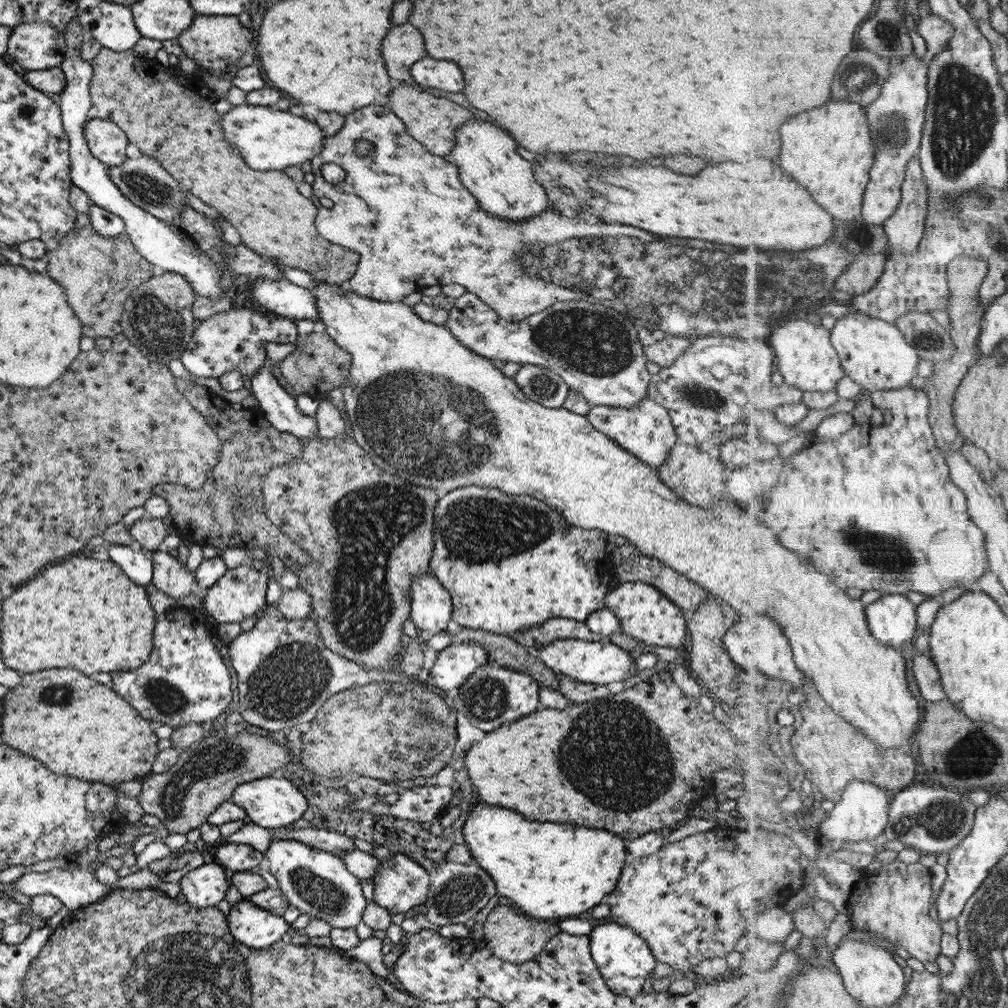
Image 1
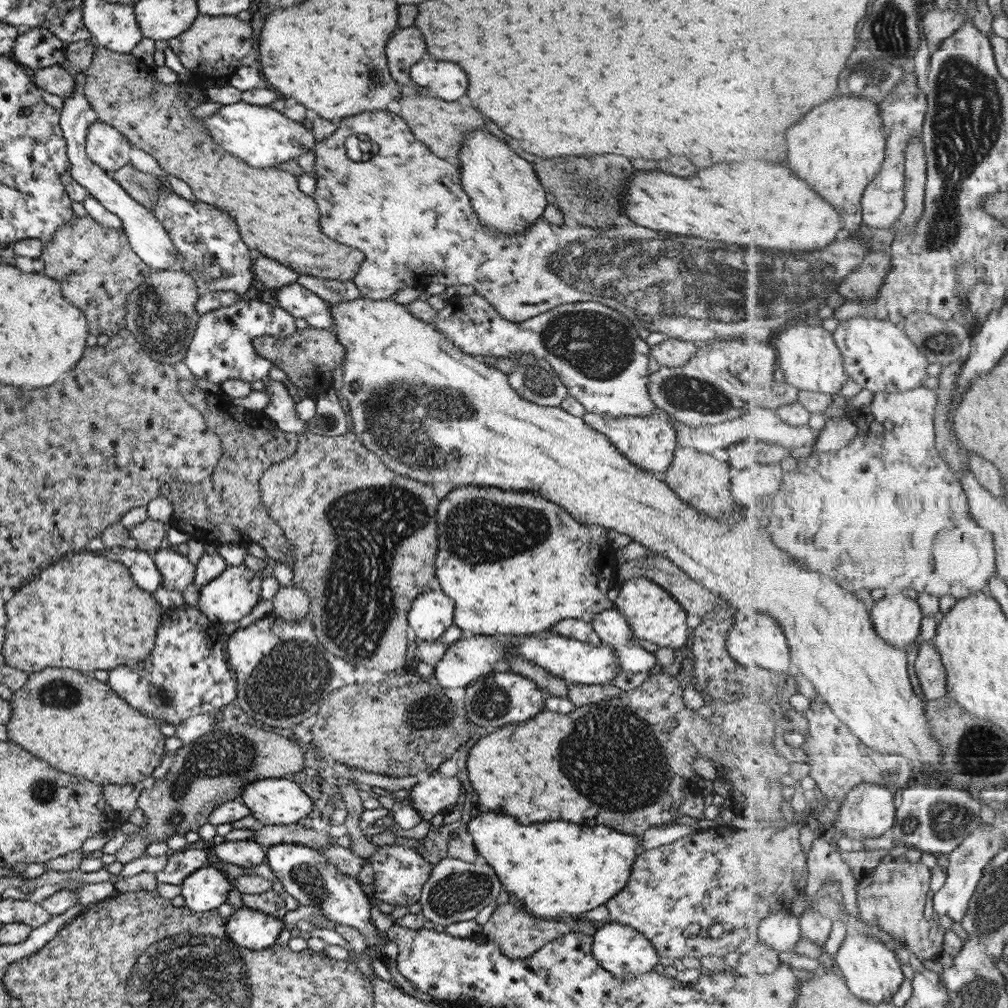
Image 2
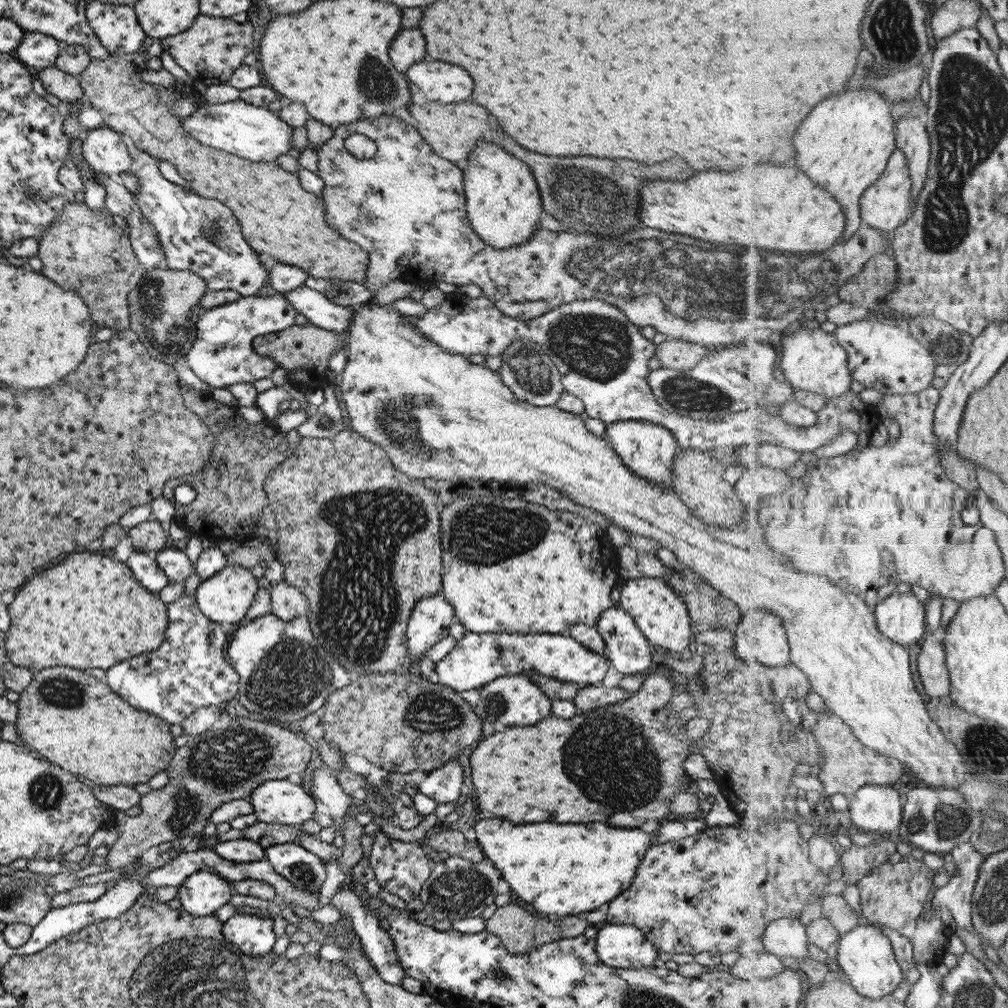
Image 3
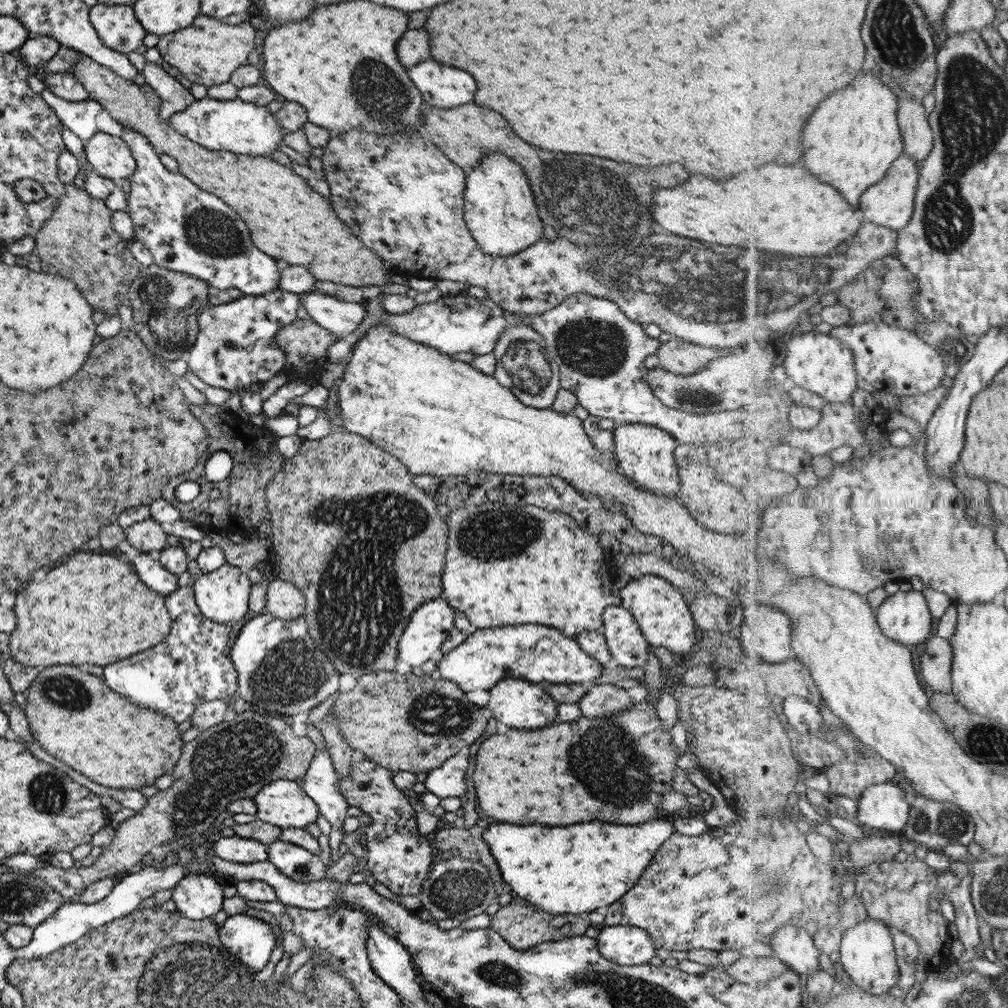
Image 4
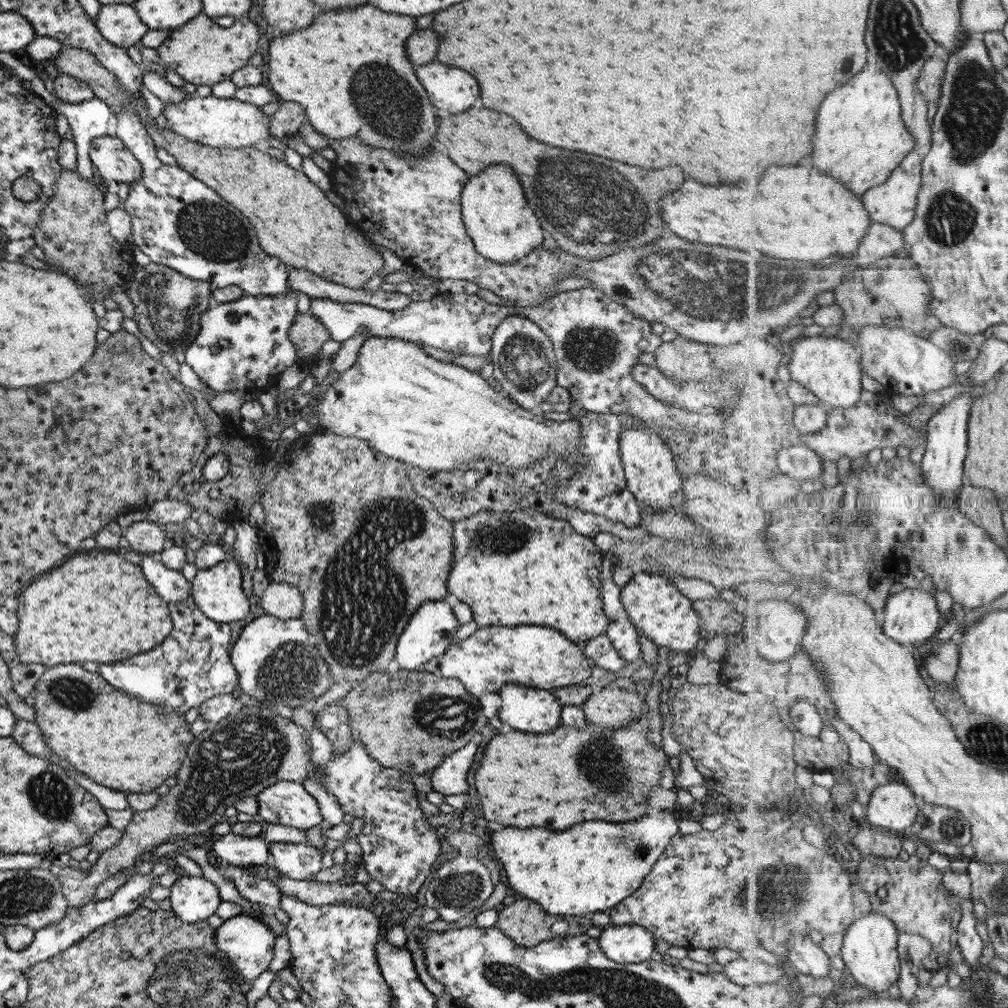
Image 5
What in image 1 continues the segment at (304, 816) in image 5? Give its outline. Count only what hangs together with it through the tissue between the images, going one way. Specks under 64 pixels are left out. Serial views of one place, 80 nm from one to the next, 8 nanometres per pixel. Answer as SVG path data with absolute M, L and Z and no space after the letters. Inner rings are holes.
M279 775L265 776L238 784L231 793L230 801L245 811L251 823L266 829L286 827L299 820L308 807L305 798L295 786Z

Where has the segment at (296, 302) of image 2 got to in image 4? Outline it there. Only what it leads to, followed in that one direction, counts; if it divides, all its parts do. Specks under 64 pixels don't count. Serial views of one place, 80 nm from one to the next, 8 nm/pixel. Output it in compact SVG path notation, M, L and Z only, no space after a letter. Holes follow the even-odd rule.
M317 291L298 294L301 306L315 323L341 339L365 318L365 303L345 302Z

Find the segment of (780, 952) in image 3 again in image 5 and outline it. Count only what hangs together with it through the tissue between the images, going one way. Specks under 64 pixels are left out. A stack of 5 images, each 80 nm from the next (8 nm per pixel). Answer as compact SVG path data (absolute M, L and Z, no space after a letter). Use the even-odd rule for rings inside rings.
M793 934L793 938L789 939L789 959L789 969L801 970L803 974L817 979L825 978L832 967L822 946L803 934Z

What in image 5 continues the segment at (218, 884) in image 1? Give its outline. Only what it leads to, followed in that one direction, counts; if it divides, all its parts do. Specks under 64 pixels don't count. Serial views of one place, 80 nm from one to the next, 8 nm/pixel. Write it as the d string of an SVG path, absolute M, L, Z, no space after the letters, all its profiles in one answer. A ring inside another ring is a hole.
M179 877L169 890L171 910L185 924L205 921L219 906L217 888L204 877Z

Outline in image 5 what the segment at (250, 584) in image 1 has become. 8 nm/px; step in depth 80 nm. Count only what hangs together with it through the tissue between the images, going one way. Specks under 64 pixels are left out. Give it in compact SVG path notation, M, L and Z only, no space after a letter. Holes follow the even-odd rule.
M225 558L219 564L207 569L197 570L191 581L191 598L195 606L203 613L203 616L219 623L236 622L241 620L249 612L249 602L243 589L242 574L239 565L230 559Z

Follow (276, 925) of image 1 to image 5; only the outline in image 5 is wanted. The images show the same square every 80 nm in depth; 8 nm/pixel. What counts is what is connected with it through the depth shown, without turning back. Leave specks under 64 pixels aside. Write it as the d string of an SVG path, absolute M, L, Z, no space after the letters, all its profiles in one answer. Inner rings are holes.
M239 914L223 921L221 926L214 930L213 942L217 950L225 956L225 960L233 965L240 983L250 984L263 970L268 970L274 946L274 934L269 929L263 922Z

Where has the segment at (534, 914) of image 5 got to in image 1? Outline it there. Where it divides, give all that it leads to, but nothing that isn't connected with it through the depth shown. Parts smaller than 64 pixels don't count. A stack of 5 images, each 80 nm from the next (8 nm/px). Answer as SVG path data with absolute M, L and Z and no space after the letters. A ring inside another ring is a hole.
M496 905L485 918L484 945L493 957L498 957L507 963L520 964L533 959L544 945L555 934L559 934L557 924L553 925L551 919L531 919L531 917L519 916L509 905Z

